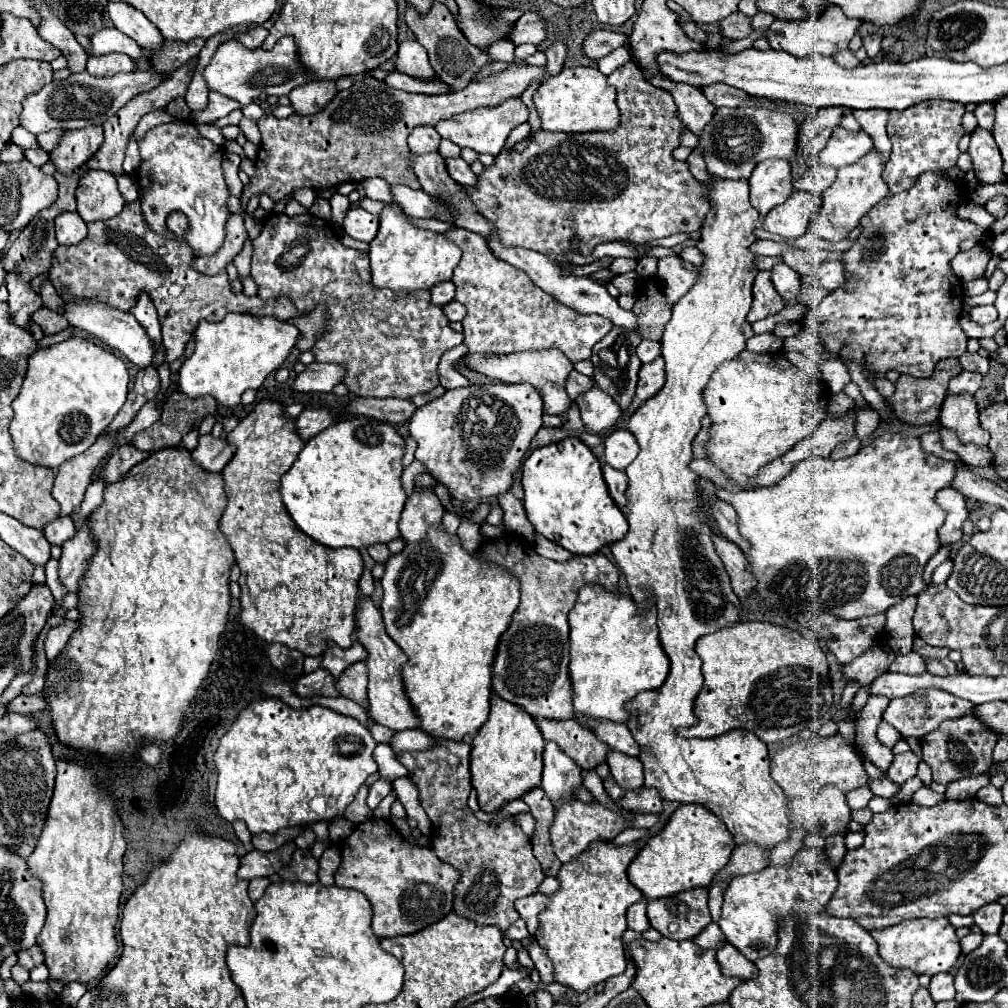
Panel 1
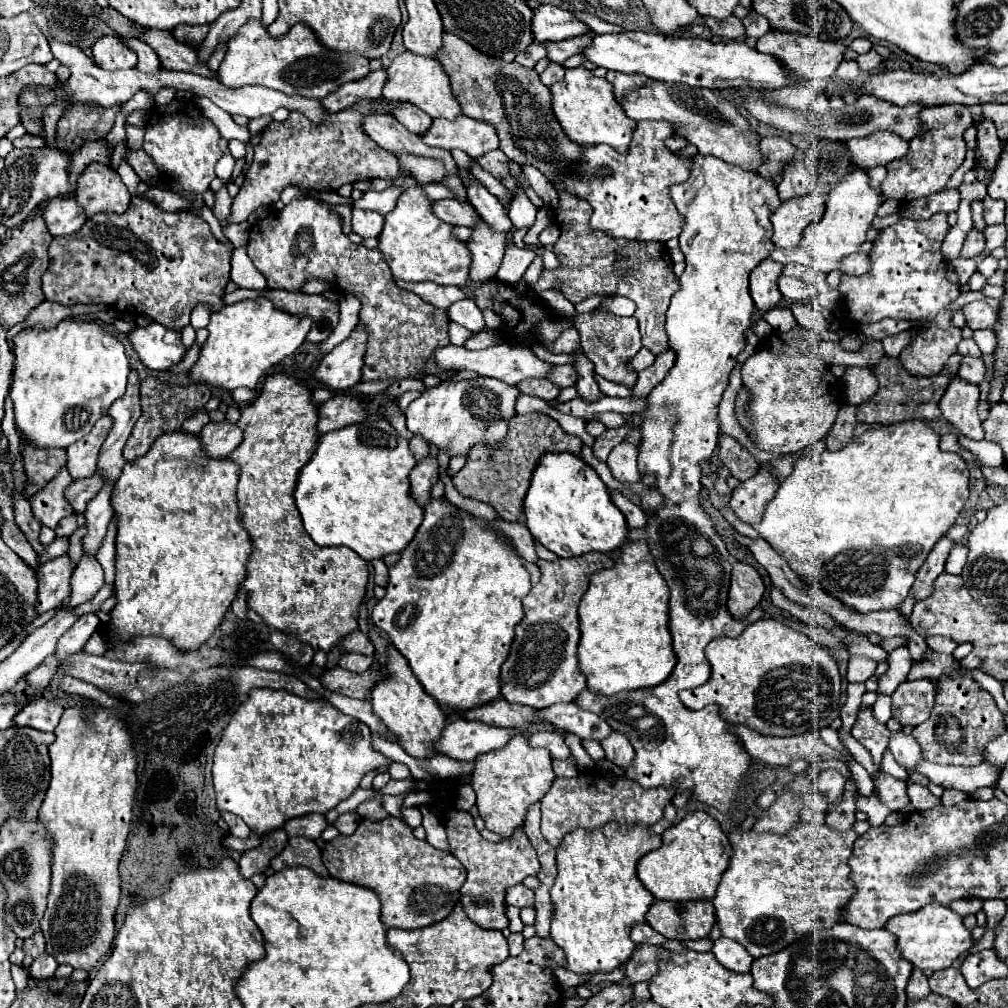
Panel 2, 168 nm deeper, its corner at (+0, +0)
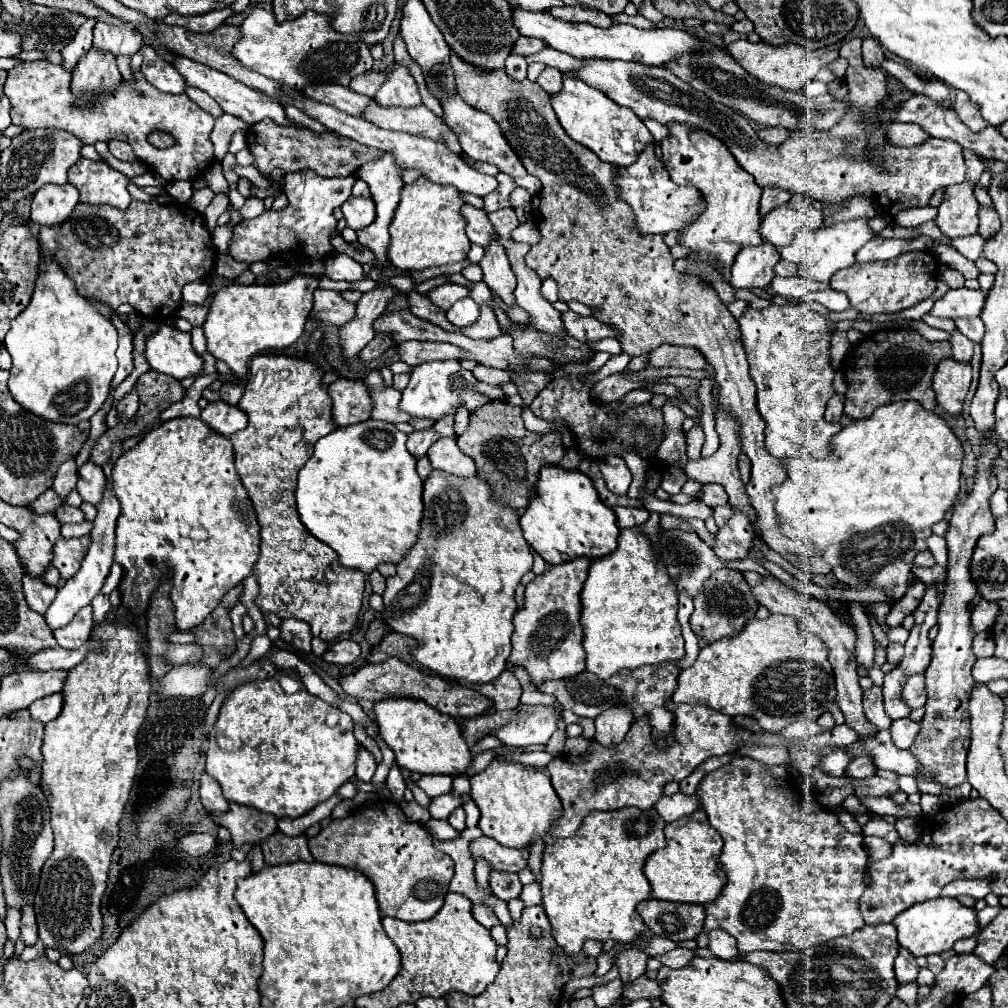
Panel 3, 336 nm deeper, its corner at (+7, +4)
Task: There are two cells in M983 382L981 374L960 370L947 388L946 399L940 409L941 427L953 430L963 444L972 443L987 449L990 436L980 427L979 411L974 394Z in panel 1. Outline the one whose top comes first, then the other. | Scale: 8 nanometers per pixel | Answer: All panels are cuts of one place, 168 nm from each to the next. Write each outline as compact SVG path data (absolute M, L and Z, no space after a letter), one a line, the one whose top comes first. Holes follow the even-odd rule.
M960 370L959 374L949 381L947 395L971 394L974 397L982 382L981 374Z
M971 394L946 395L940 409L939 423L941 427L953 430L963 444L972 443L981 449L987 449L990 436L980 427L979 411L974 397Z

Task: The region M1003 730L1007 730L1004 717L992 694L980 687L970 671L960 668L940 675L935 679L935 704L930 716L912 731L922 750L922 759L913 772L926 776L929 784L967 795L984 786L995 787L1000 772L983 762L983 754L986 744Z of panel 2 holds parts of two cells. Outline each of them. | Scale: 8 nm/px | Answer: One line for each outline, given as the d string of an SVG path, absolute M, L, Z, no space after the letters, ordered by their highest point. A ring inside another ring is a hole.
M960 668L959 671L948 672L935 679L935 704L932 712L928 720L915 726L912 736L920 744L923 760L933 764L972 767L984 761L984 747L1003 730L1007 730L1004 717L992 694L980 687L970 671Z
M921 759L916 764L915 773L928 778L929 784L940 786L944 790L954 789L971 795L979 788L995 787L999 779L999 771L992 764L982 761L972 767L933 764Z

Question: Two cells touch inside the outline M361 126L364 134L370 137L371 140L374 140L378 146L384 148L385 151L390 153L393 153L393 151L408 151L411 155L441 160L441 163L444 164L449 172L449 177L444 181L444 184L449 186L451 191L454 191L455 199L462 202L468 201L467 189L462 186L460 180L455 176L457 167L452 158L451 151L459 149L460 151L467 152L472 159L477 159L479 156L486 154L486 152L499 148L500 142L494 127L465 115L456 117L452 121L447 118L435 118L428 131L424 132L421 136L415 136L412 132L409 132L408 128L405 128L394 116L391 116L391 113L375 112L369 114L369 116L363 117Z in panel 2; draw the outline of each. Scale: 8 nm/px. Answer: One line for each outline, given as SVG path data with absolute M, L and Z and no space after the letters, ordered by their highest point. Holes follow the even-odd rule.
M372 113L363 117L361 122L364 134L374 140L378 146L390 153L393 151L408 151L411 155L425 156L441 160L441 163L447 168L449 177L444 184L454 191L455 199L462 202L468 201L467 189L455 176L457 169L456 163L452 158L451 152L442 148L435 148L424 144L421 136L415 136L409 132L391 113Z
M461 115L455 120L435 118L421 140L428 146L451 152L455 149L467 152L472 159L499 148L500 139L490 124Z

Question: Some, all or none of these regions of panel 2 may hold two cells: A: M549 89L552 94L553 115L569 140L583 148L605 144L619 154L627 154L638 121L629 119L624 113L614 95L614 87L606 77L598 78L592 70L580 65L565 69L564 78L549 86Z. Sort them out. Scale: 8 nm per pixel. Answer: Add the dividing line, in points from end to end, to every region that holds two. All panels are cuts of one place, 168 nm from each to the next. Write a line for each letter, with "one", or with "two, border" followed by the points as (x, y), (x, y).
A: one

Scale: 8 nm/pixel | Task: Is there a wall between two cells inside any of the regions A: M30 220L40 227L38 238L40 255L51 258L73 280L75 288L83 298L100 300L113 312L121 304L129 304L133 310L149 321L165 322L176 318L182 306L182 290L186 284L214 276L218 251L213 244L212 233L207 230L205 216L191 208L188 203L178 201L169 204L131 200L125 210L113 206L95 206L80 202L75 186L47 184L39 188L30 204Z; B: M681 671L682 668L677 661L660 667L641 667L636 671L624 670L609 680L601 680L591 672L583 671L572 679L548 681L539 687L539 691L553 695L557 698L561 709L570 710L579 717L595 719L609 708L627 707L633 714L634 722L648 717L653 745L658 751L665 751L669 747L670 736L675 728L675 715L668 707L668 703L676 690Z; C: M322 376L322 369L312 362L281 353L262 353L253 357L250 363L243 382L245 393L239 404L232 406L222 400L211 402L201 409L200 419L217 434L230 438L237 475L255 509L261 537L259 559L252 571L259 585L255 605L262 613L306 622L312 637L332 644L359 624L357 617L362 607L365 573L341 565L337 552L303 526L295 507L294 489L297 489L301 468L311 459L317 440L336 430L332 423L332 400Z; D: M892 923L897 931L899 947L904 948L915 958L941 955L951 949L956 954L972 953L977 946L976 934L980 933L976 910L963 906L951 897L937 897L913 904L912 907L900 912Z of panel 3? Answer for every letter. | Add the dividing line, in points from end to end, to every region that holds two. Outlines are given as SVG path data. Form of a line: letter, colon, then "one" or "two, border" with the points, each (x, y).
A: two, border (79, 201), (72, 209), (71, 214), (60, 224), (40, 227)
B: one
C: two, border (235, 407), (238, 407), (245, 414), (247, 424), (243, 429), (236, 431), (229, 437)
D: two, border (975, 936), (959, 939), (952, 946), (952, 949)

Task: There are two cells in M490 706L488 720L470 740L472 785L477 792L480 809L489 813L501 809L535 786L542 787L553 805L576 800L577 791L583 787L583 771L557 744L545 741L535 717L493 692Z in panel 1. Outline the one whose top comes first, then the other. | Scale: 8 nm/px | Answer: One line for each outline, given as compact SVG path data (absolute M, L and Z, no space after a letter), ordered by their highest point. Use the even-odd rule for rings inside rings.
M492 692L490 706L488 720L470 740L473 789L477 792L480 809L489 813L520 799L531 788L541 786L543 752L547 743L537 728L535 717L517 704L508 703Z
M547 741L543 752L541 787L553 805L576 800L577 791L583 787L583 771L551 741Z

